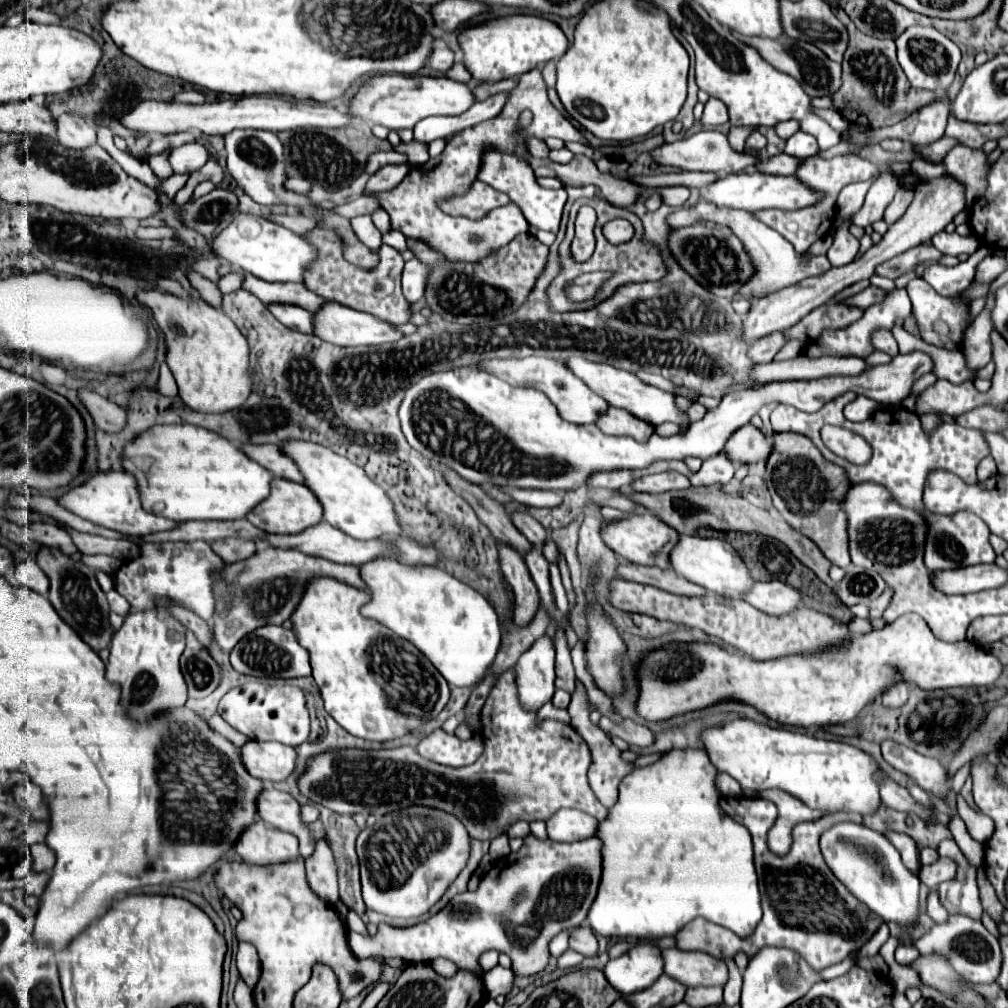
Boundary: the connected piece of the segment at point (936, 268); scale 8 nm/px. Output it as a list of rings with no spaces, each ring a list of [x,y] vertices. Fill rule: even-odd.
[[[984,245],[978,247],[978,251],[964,263],[956,265],[956,267],[942,267],[942,265],[930,265],[924,271],[924,279],[936,289],[938,295],[942,297],[956,297],[958,293],[962,293],[962,289],[966,289],[974,275],[976,275],[976,265],[990,255],[990,249],[986,249]]]

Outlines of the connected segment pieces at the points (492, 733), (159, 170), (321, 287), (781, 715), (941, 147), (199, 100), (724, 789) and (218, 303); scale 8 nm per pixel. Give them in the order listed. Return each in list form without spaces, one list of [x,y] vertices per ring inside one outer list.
[[[514,669],[504,671],[498,677],[496,687],[490,691],[488,701],[480,713],[482,721],[482,735],[486,749],[482,757],[468,765],[468,767],[446,767],[432,763],[414,747],[398,747],[398,749],[384,749],[384,751],[360,751],[360,749],[344,749],[322,753],[310,759],[306,773],[300,779],[300,791],[312,803],[320,803],[336,813],[346,815],[386,815],[396,809],[408,805],[424,805],[436,807],[440,811],[448,811],[462,821],[468,835],[472,839],[486,839],[492,841],[508,831],[508,825],[516,821],[548,821],[558,809],[570,807],[584,811],[598,821],[608,817],[608,809],[596,799],[594,791],[588,785],[586,773],[590,767],[590,749],[584,739],[572,729],[568,723],[560,723],[556,719],[538,721],[538,713],[528,713],[522,703],[518,701],[518,685]]]
[[[167,149],[164,153],[160,153],[160,155],[154,155],[154,157],[152,157],[152,161],[148,161],[148,163],[150,163],[150,167],[154,169],[154,173],[156,173],[156,175],[160,175],[160,177],[169,177],[173,174],[170,164],[166,161],[171,150],[172,149]]]
[[[312,229],[304,237],[318,247],[316,265],[310,267],[312,271],[308,271],[306,279],[304,279],[304,285],[310,291],[318,293],[320,297],[324,297],[328,301],[336,301],[340,305],[372,313],[372,315],[376,315],[380,319],[386,319],[390,323],[396,323],[396,325],[404,325],[404,323],[410,321],[412,309],[410,309],[410,303],[404,299],[402,287],[400,287],[404,259],[402,259],[402,255],[396,249],[392,249],[388,245],[382,245],[378,249],[378,253],[380,253],[380,265],[374,271],[360,271],[358,267],[354,267],[348,261],[344,261],[342,249],[340,249],[342,243],[336,239],[336,235],[332,231]]]
[[[906,613],[884,629],[874,629],[866,635],[856,635],[852,643],[836,647],[834,651],[824,651],[818,655],[792,655],[772,661],[754,661],[746,655],[732,653],[720,645],[712,643],[670,643],[666,649],[650,653],[640,667],[640,699],[636,711],[648,721],[668,719],[672,715],[682,715],[688,711],[704,709],[720,699],[734,697],[758,711],[766,713],[770,719],[784,725],[798,727],[828,727],[854,721],[860,711],[874,703],[888,687],[898,681],[906,681],[924,691],[948,689],[948,687],[990,687],[1002,675],[1004,665],[982,647],[970,641],[946,643],[934,637],[926,621],[916,613]]]
[[[942,137],[942,139],[934,141],[934,143],[930,143],[930,145],[924,149],[926,159],[928,159],[928,161],[934,161],[934,163],[942,161],[942,155],[944,155],[952,145],[956,145],[956,141],[950,139],[950,137]]]
[[[182,91],[182,93],[176,95],[176,101],[188,103],[188,105],[202,105],[206,99],[204,99],[204,95],[198,93],[198,91]]]
[[[716,773],[716,787],[726,797],[738,797],[740,791],[742,791],[740,785],[730,775],[726,775],[726,773]]]
[[[194,271],[188,273],[188,279],[190,279],[192,287],[200,291],[200,295],[202,295],[202,299],[204,299],[206,303],[210,303],[210,305],[216,307],[216,309],[222,307],[222,293],[220,293],[218,285],[214,285],[212,281],[204,279],[202,275],[198,275],[198,273],[194,273]]]

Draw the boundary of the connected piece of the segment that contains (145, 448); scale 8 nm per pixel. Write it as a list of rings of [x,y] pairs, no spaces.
[[[164,425],[152,427],[152,431],[142,433],[136,441],[128,443],[124,449],[124,469],[134,473],[140,483],[142,505],[148,513],[156,513],[160,517],[182,521],[194,519],[242,519],[252,511],[258,503],[262,503],[270,495],[272,473],[266,471],[262,465],[252,461],[240,447],[232,441],[216,435],[214,431],[200,429],[194,425]]]

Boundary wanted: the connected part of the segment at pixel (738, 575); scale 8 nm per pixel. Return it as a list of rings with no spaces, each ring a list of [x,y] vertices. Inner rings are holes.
[[[680,535],[678,545],[672,549],[670,567],[672,567],[672,571],[686,577],[688,581],[702,585],[710,593],[716,593],[726,599],[742,599],[748,593],[748,587],[752,587],[752,583],[756,583],[756,579],[748,571],[746,563],[740,559],[738,551],[732,549],[732,545],[722,539],[700,539],[700,537]]]

